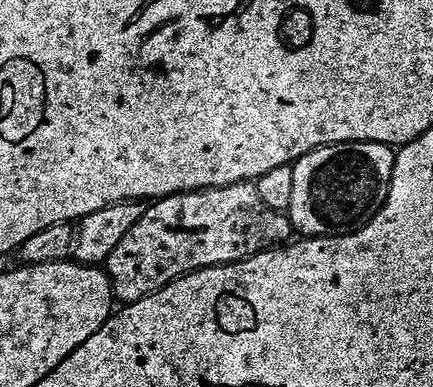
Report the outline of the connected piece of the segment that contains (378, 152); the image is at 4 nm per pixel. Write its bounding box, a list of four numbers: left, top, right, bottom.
[286,143,396,237]

